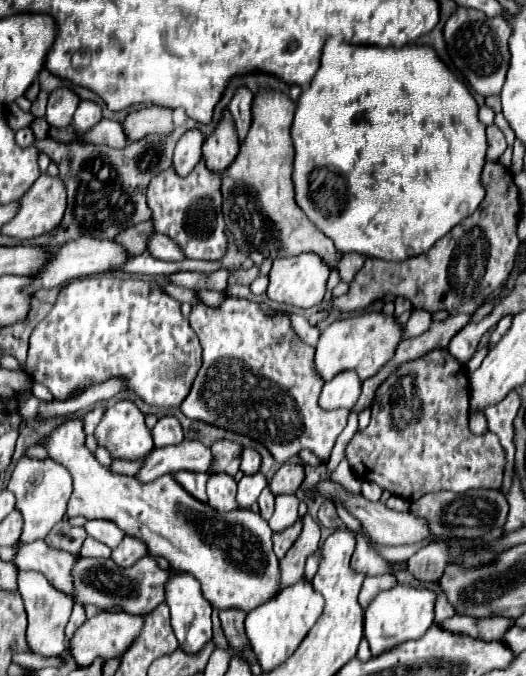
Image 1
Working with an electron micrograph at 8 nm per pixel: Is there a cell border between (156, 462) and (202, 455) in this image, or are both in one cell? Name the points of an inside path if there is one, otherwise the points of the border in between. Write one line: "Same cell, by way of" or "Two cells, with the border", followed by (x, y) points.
Same cell, by way of (157, 457)

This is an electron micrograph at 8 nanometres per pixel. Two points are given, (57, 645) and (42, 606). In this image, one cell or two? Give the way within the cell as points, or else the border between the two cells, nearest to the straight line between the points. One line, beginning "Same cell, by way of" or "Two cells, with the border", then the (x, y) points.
Same cell, by way of (40, 626)

